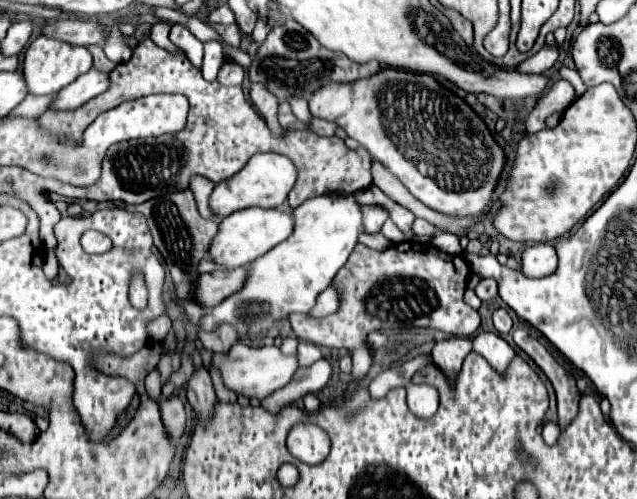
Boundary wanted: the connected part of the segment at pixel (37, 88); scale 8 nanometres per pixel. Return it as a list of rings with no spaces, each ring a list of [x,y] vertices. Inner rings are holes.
[[[39,36],[25,50],[23,76],[25,76],[25,82],[27,82],[29,94],[45,96],[45,94],[59,92],[61,88],[65,88],[67,84],[71,84],[73,80],[77,80],[81,74],[89,72],[91,66],[93,66],[93,58],[91,58],[91,54],[89,54],[87,48],[83,48],[83,46],[71,46],[71,44],[61,42],[61,40]]]

